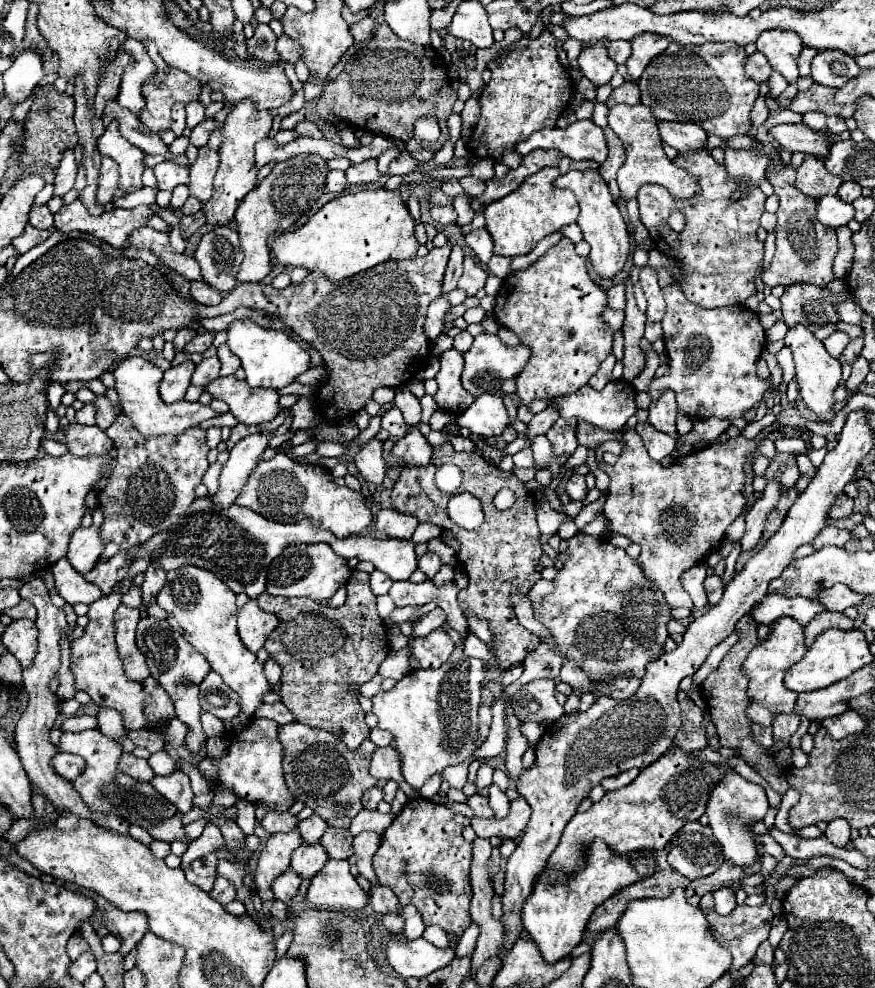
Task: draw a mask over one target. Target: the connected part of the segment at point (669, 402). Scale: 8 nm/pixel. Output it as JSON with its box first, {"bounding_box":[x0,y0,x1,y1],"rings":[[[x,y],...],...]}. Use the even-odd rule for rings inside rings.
{"bounding_box":[647,390,679,438],"rings":[[[663,390],[663,394],[655,402],[651,402],[647,422],[653,424],[657,430],[667,432],[673,438],[679,438],[677,430],[675,430],[675,414],[677,414],[675,394],[673,394],[673,390]]]}

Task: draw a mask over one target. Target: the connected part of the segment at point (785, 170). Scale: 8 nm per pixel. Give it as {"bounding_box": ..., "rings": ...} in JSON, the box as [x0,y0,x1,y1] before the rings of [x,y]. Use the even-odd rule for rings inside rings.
{"bounding_box":[757,148,837,286],"rings":[[[757,148],[759,154],[765,154],[771,158],[769,162],[769,174],[767,174],[767,180],[771,182],[775,194],[779,196],[779,210],[777,210],[777,250],[775,250],[775,256],[773,256],[773,262],[771,262],[771,268],[763,274],[763,282],[767,286],[777,286],[777,284],[783,284],[783,286],[791,286],[791,284],[815,284],[815,286],[825,286],[827,282],[833,280],[833,258],[835,258],[835,252],[837,252],[837,236],[835,236],[835,230],[833,228],[827,228],[823,226],[817,216],[815,216],[815,198],[809,198],[805,196],[803,192],[799,192],[793,182],[795,182],[795,170],[789,168],[787,164],[781,164],[781,154],[777,148]]]}

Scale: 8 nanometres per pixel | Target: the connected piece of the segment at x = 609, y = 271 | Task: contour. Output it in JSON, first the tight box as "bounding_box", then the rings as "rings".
{"bounding_box":[555,170,629,278],"rings":[[[573,170],[573,172],[559,176],[555,180],[555,186],[575,192],[579,206],[581,206],[577,224],[583,228],[583,240],[589,242],[589,246],[591,246],[589,260],[593,264],[593,270],[601,278],[613,278],[623,268],[623,264],[627,260],[629,234],[627,234],[627,226],[621,218],[621,212],[613,200],[613,194],[609,192],[607,182],[601,178],[601,174],[597,170],[583,170],[583,172]]]}

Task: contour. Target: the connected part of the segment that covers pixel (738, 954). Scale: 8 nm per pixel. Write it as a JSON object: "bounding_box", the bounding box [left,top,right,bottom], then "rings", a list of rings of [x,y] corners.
{"bounding_box":[705,890,773,972],"rings":[[[773,890],[771,892],[767,892],[767,900],[765,900],[765,904],[761,904],[761,906],[755,906],[755,908],[749,908],[749,906],[737,906],[731,914],[727,914],[727,916],[721,916],[721,914],[717,914],[713,908],[709,908],[705,914],[707,914],[707,920],[709,920],[709,928],[711,928],[711,934],[715,936],[715,940],[723,946],[723,948],[727,948],[729,952],[731,952],[731,956],[733,956],[733,964],[731,964],[731,968],[729,968],[729,972],[737,972],[737,970],[741,970],[743,966],[747,966],[751,960],[753,960],[753,956],[755,956],[755,950],[759,948],[759,944],[763,942],[763,940],[767,940],[767,936],[769,936],[769,930],[771,930],[771,922],[773,922],[773,912],[771,912],[771,900],[773,900]]]}

